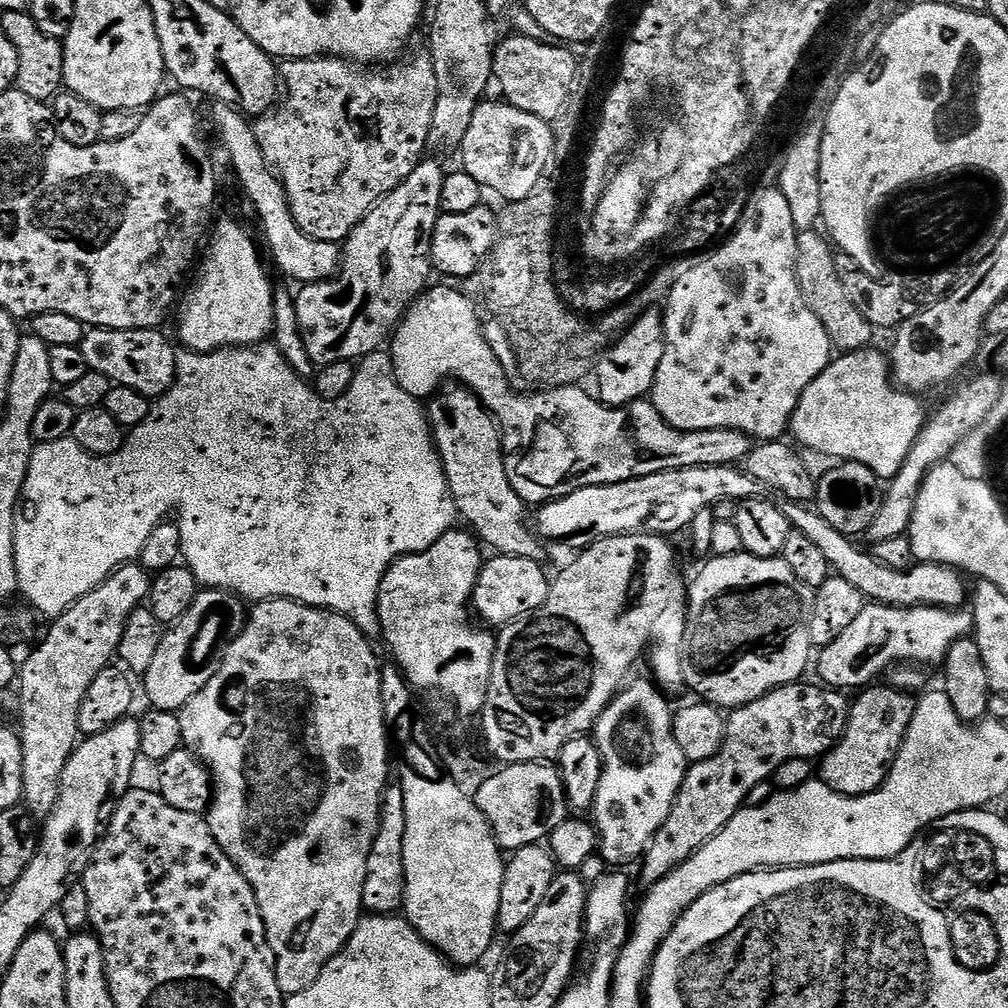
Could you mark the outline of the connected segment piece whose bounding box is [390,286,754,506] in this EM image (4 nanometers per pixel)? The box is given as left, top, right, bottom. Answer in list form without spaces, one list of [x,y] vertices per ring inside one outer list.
[[[429,287],[416,297],[408,307],[404,317],[396,326],[391,337],[390,355],[392,368],[406,394],[424,402],[435,397],[449,382],[459,382],[463,387],[476,393],[485,408],[492,413],[500,425],[500,435],[504,441],[504,469],[514,486],[514,490],[524,499],[525,505],[539,506],[563,496],[574,494],[586,486],[606,486],[658,474],[666,470],[693,468],[694,466],[736,466],[745,460],[754,447],[753,437],[733,428],[707,428],[697,432],[683,432],[670,426],[658,414],[658,410],[647,399],[641,398],[623,408],[609,408],[595,395],[583,392],[583,387],[549,388],[532,390],[529,396],[519,396],[508,388],[508,376],[502,365],[496,361],[496,352],[484,337],[480,325],[477,305],[471,296],[459,287]]]

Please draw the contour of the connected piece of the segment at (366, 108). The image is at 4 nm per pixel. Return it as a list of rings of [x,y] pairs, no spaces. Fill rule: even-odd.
[[[428,54],[423,56],[412,56],[409,60],[401,59],[399,62],[389,63],[387,66],[365,66],[362,64],[354,64],[351,60],[341,60],[339,56],[315,56],[314,58],[306,58],[305,60],[286,60],[279,65],[278,75],[282,81],[282,99],[277,103],[276,107],[271,112],[264,113],[263,116],[259,117],[255,121],[254,127],[256,129],[256,137],[258,138],[258,146],[262,150],[262,154],[266,158],[266,162],[271,164],[276,175],[280,177],[280,180],[284,184],[284,189],[288,195],[288,205],[292,211],[292,217],[298,222],[298,226],[308,235],[310,238],[315,240],[325,240],[331,244],[340,244],[341,242],[348,239],[348,235],[356,229],[362,222],[362,218],[366,218],[366,214],[370,211],[379,200],[384,199],[385,196],[389,196],[391,192],[395,190],[397,186],[403,182],[406,178],[410,178],[410,174],[418,165],[421,160],[425,159],[426,149],[428,145],[428,135],[430,134],[431,123],[434,120],[435,103],[438,102],[438,78],[435,77],[435,64],[432,61],[432,57]]]

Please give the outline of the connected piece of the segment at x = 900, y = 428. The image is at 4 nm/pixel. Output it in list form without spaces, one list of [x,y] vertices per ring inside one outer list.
[[[869,346],[858,352],[845,352],[837,355],[802,394],[792,415],[791,435],[796,435],[797,445],[805,444],[824,456],[833,456],[833,461],[853,460],[870,466],[881,481],[888,482],[896,476],[906,462],[907,455],[924,428],[926,411],[919,395],[913,394],[894,383],[890,360],[887,355],[875,352]]]

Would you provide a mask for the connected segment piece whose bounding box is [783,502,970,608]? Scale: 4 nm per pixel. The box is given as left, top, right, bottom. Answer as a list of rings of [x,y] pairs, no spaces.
[[[788,502],[783,509],[793,529],[806,534],[810,542],[815,542],[822,549],[829,569],[850,582],[850,586],[854,586],[854,590],[858,590],[869,601],[891,604],[893,608],[960,608],[967,596],[969,599],[970,588],[964,585],[965,577],[948,564],[916,562],[904,572],[894,570],[873,556],[871,551],[864,549],[863,552],[853,537],[843,536],[834,530],[834,526],[830,526],[830,522],[826,522],[826,518],[822,518],[815,507],[804,502]]]

